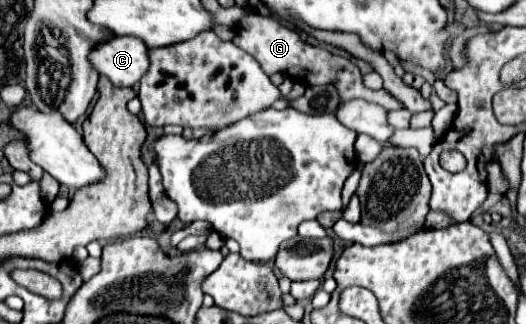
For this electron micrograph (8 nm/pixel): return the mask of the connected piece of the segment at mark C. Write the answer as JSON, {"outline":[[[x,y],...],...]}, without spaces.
{"outline":[[[115,36],[97,46],[89,60],[113,86],[135,86],[149,70],[149,48],[133,36]]]}

